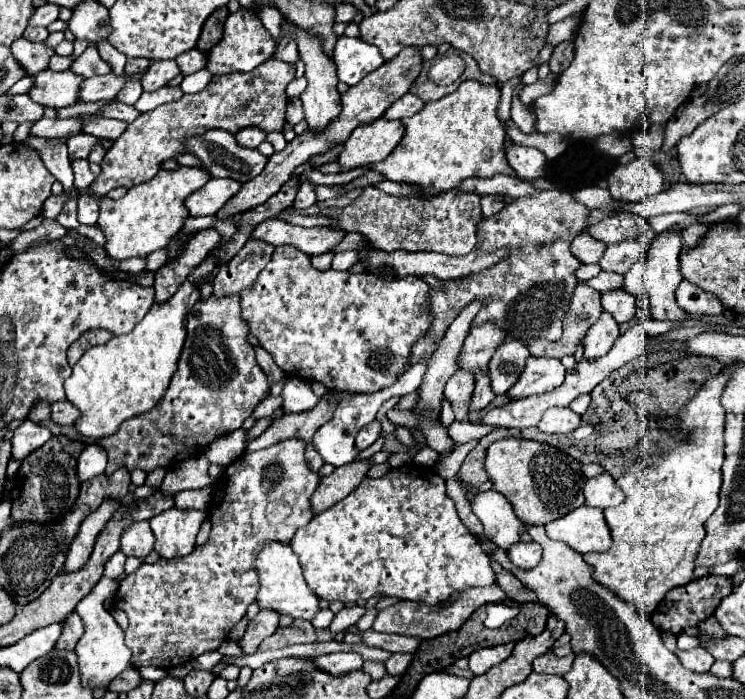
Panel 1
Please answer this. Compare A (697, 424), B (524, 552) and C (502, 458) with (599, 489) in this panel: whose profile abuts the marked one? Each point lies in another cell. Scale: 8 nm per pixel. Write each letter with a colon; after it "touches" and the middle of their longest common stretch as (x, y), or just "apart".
A: touches (622, 494)
B: apart
C: touches (582, 491)

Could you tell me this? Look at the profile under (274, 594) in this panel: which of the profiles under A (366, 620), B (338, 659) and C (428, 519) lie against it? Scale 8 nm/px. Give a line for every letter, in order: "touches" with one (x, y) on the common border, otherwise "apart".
A: apart
B: apart
C: touches (302, 571)

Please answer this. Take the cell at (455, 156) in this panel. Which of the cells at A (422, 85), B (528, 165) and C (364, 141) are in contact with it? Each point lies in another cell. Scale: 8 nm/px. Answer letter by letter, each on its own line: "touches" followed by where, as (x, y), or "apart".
A: touches (441, 96)
B: touches (510, 165)
C: touches (394, 147)

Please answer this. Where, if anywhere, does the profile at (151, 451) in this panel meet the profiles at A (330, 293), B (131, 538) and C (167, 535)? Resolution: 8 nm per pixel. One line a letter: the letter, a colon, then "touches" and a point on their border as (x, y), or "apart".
A: touches (241, 316)
B: apart
C: apart

